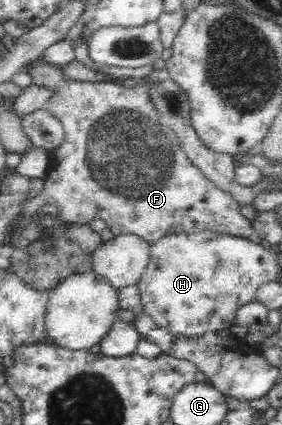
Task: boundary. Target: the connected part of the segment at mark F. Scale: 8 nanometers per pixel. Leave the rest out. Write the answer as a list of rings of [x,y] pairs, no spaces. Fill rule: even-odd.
[[[44,64],[35,66],[29,73],[32,83],[52,90],[46,110],[62,123],[65,137],[64,142],[52,150],[54,157],[44,177],[43,192],[23,203],[21,223],[34,223],[36,208],[50,203],[59,207],[60,223],[88,224],[100,218],[115,236],[137,235],[149,244],[180,232],[191,234],[208,230],[244,239],[255,232],[252,221],[242,214],[234,197],[216,187],[188,159],[176,134],[160,122],[148,84],[122,87],[114,82],[76,81],[66,77],[62,70]]]

